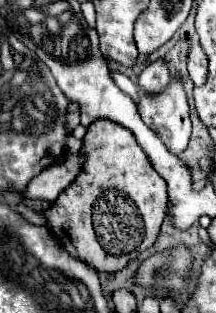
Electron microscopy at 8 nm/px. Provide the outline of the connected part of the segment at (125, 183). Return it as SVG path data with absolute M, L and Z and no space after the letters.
M97 119L89 125L79 153L85 157L75 185L43 211L55 241L69 255L97 271L119 271L149 249L167 215L167 183L147 163L137 139L119 123Z

